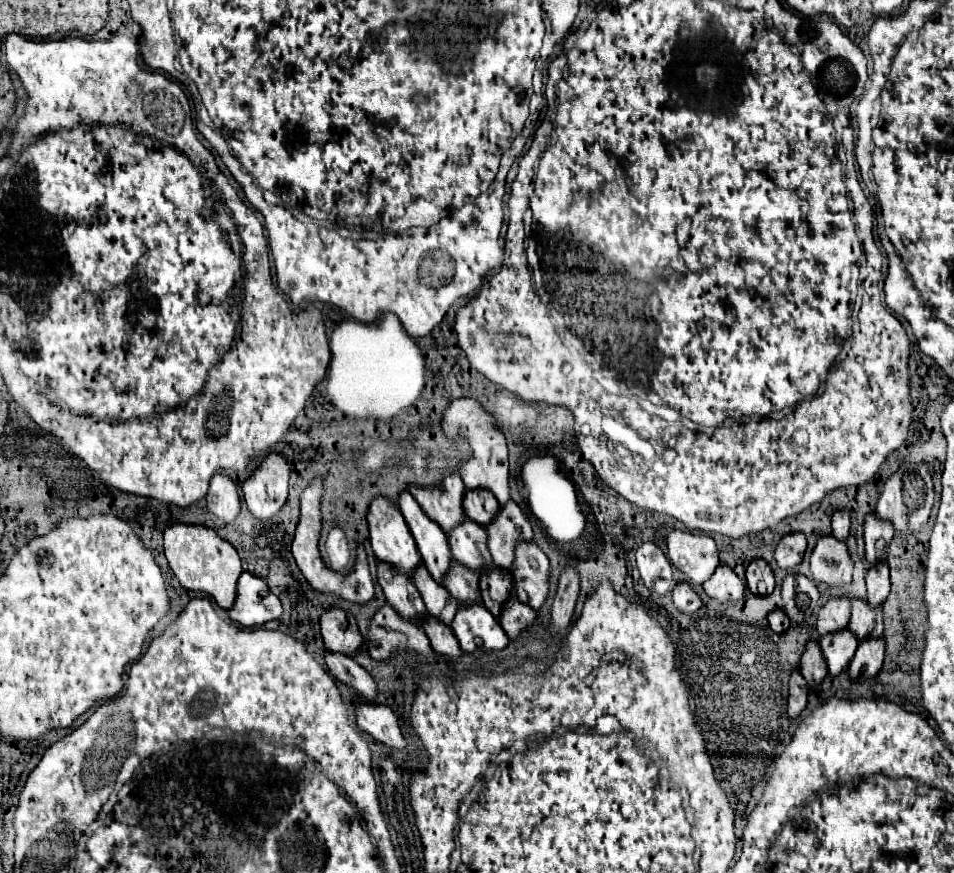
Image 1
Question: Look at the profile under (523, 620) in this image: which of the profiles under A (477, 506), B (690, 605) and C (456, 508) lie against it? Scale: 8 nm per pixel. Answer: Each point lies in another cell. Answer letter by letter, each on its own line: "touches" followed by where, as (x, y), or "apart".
A: apart
B: apart
C: apart

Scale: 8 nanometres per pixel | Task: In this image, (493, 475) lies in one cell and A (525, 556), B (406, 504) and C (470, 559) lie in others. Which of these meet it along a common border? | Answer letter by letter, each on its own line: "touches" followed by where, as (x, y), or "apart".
A: apart
B: apart
C: apart

